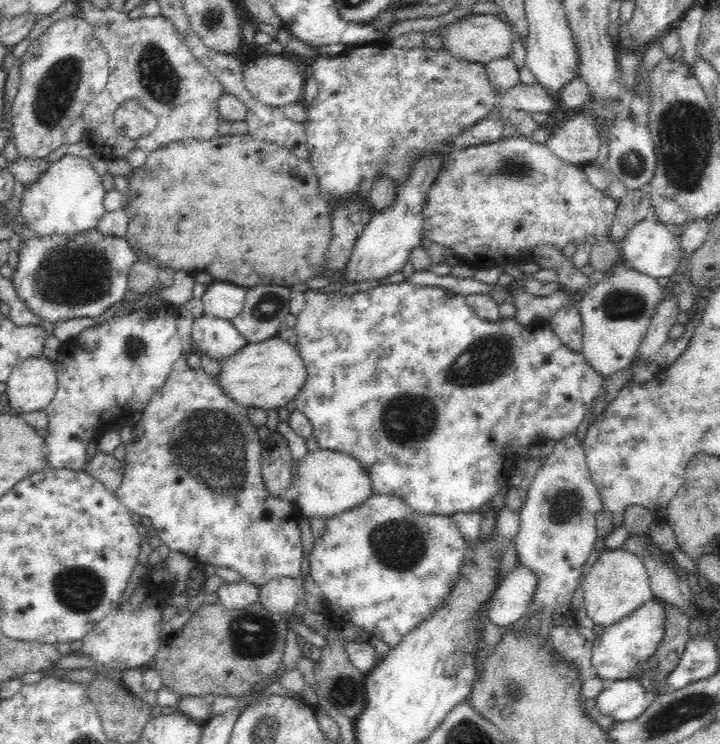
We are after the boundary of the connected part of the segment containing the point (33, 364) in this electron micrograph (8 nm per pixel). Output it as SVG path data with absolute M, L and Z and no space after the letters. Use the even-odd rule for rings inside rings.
M44 355L20 361L6 379L6 406L15 414L45 409L57 389L55 363Z

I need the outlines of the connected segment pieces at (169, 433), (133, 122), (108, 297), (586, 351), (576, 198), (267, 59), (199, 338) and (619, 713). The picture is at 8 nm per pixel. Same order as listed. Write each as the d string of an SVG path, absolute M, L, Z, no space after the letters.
M188 354L182 356L174 362L174 366L170 371L167 381L162 388L154 394L154 397L142 411L141 419L132 428L132 438L125 445L124 474L122 474L122 482L115 491L118 500L130 512L135 512L140 516L147 516L152 521L157 535L156 541L162 541L170 550L180 551L194 558L199 566L205 564L213 564L215 567L228 567L238 571L241 578L252 584L256 583L258 587L264 586L270 579L286 576L294 577L300 575L300 564L302 564L302 540L300 539L300 526L298 521L303 518L298 502L290 501L288 498L272 495L266 489L261 473L261 452L263 450L260 445L257 429L251 423L247 415L247 408L237 404L228 394L225 394L220 387L220 383L211 375L207 374L200 367L190 368L186 364Z
M126 101L115 110L114 124L118 135L143 139L155 130L158 118L138 102Z
M98 229L73 235L36 235L17 252L19 262L11 276L15 291L38 318L53 325L70 318L100 316L124 300L128 276L138 261L124 237L102 234Z
M623 260L605 274L605 278L593 283L579 300L583 324L581 352L590 366L604 378L634 361L663 296L663 287L656 278L637 272Z
M518 136L504 138L491 143L483 143L477 146L454 148L453 152L444 160L442 171L438 172L434 185L430 188L429 196L426 198L426 206L423 208L423 227L425 237L449 248L460 258L462 265L467 265L474 270L492 268L500 264L515 263L522 257L527 257L535 246L552 244L562 250L569 242L577 246L592 236L595 242L602 237L608 237L617 211L618 202L604 191L596 190L588 183L584 174L583 166L567 164L557 158L545 144L533 141L531 137Z
M286 53L260 55L243 65L245 87L264 106L283 107L303 101L306 80Z
M204 314L194 318L191 338L202 354L218 361L236 354L249 343L231 320Z
M628 678L608 683L596 696L596 709L618 722L638 718L651 703L639 680Z

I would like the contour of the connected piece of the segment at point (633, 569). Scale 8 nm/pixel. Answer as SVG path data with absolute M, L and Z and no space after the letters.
M624 548L602 551L583 577L584 604L588 617L596 625L608 627L616 624L622 618L628 618L642 603L654 600L646 567L640 557L626 551Z

